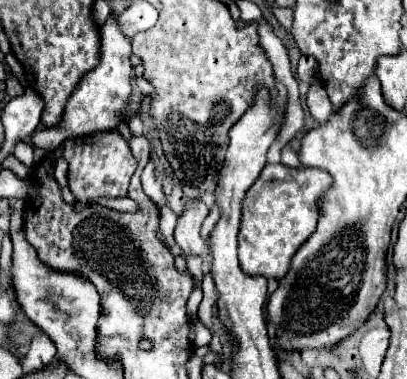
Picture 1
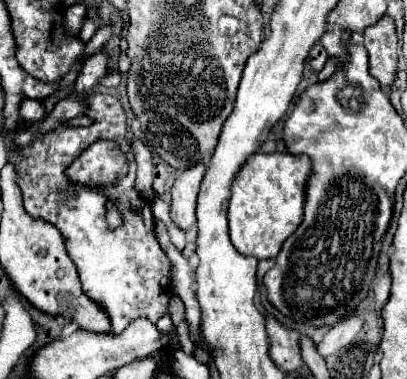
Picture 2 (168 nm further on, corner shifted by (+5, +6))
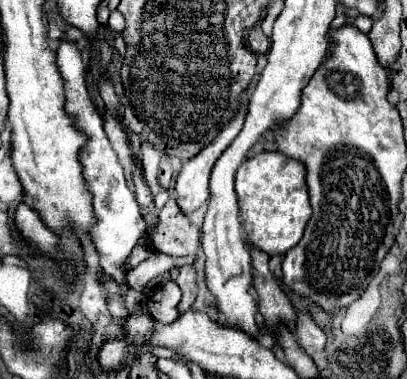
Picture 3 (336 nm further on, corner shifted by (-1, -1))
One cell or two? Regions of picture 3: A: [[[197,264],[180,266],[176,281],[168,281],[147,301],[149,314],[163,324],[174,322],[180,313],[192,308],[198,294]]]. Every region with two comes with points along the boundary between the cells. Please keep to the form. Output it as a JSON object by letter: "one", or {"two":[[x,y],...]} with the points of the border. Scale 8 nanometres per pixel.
{"A":{"two":[[176,281],[175,283],[181,292],[177,304],[177,311],[179,313]]}}

